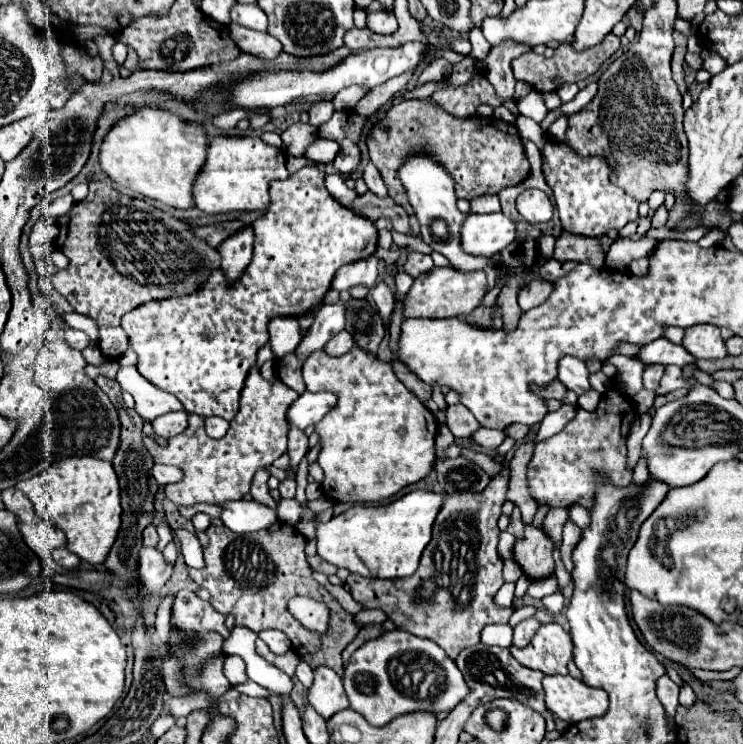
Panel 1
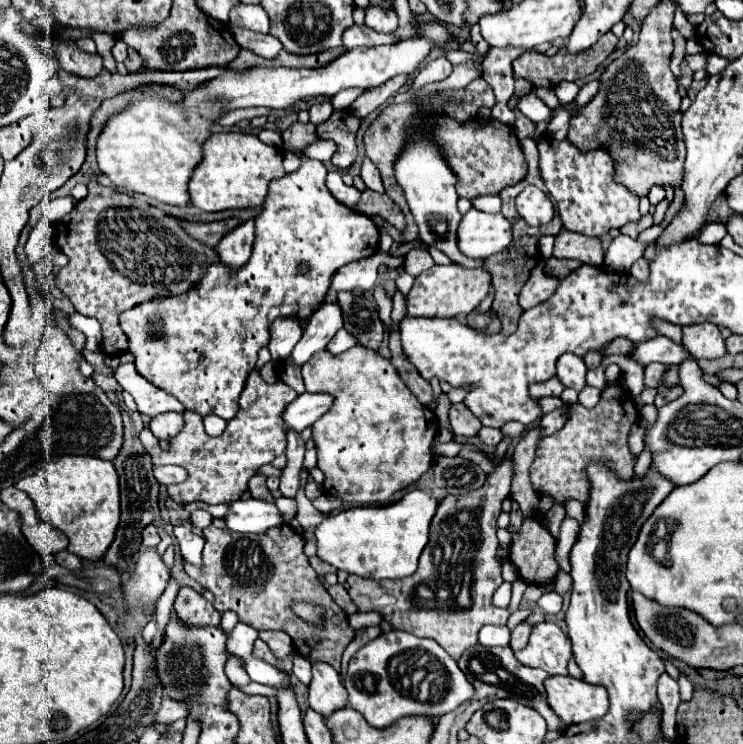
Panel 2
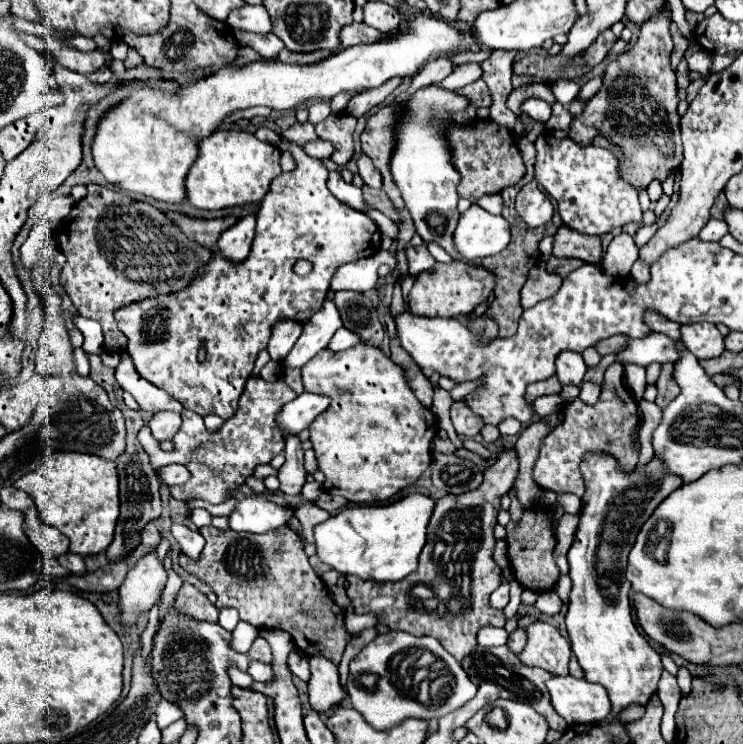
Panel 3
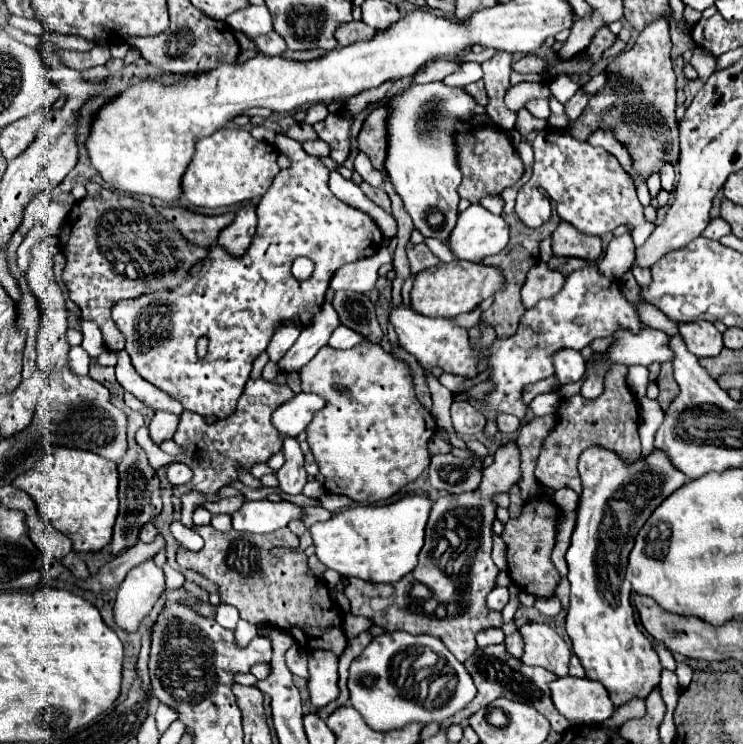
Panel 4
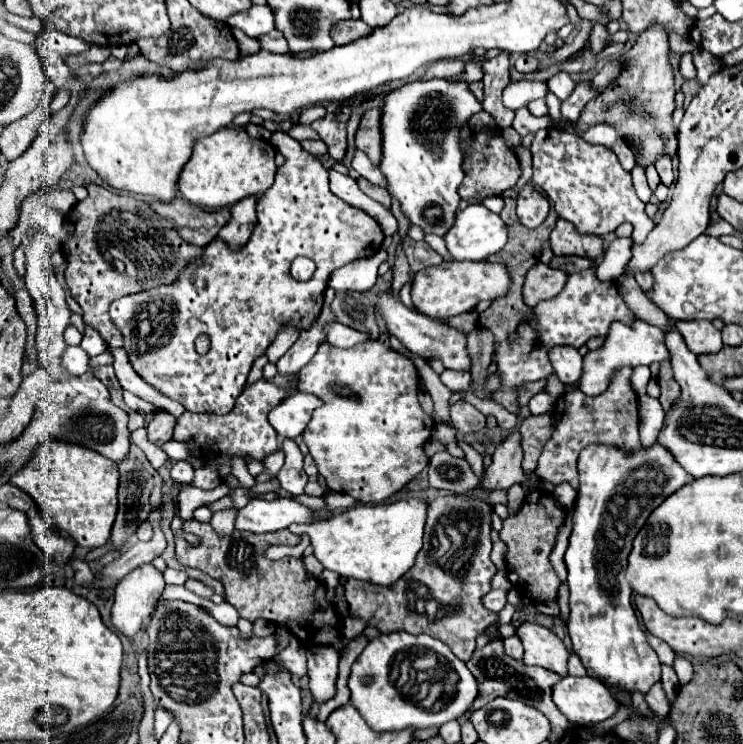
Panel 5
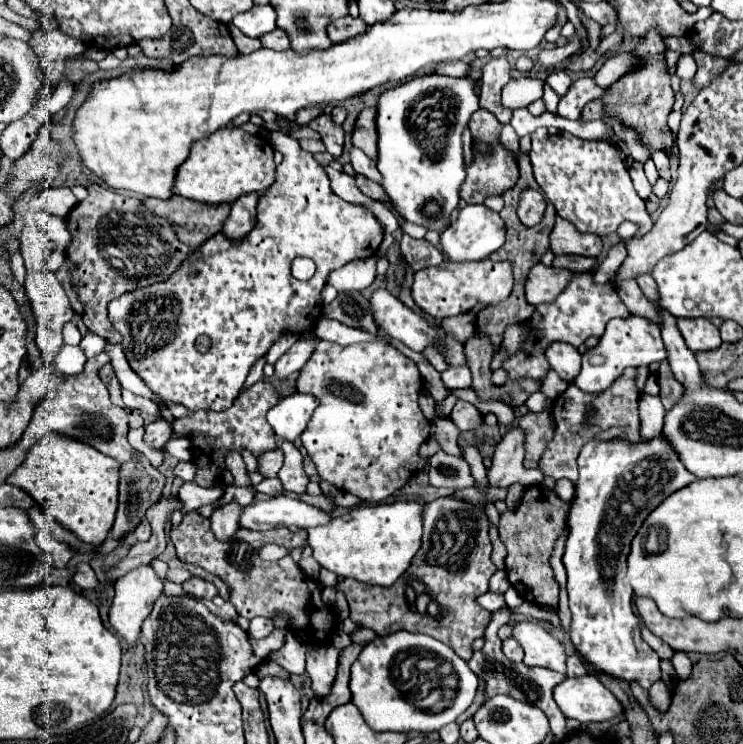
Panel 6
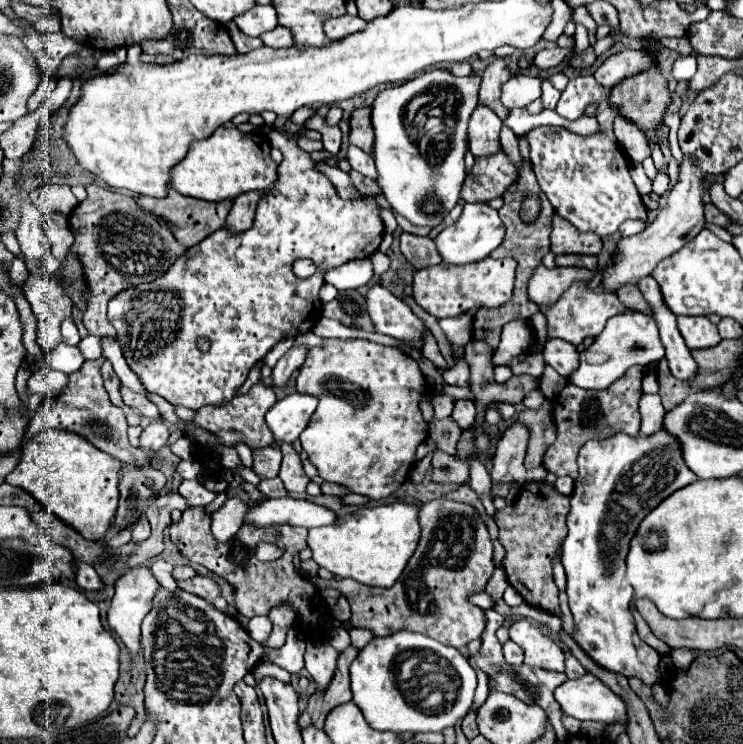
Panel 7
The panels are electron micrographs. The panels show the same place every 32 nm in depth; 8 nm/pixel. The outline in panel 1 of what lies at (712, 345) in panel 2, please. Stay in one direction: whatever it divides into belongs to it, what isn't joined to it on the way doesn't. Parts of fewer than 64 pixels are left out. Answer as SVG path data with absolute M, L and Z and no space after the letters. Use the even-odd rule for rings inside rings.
M702 324L702 326L692 326L684 330L684 340L682 346L696 358L724 358L726 356L726 346L720 336L720 328Z

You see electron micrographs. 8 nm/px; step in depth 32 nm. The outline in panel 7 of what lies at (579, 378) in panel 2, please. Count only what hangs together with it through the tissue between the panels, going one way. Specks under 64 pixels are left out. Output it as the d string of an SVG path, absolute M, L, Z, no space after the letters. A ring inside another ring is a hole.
M548 338L542 354L546 364L550 364L564 378L578 366L578 350L574 344L568 344L566 340Z

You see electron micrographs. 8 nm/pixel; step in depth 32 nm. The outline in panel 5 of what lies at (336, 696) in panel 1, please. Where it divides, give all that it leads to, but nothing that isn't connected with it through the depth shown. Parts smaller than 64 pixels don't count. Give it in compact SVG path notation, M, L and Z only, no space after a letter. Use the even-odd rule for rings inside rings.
M316 646L308 650L308 678L314 702L322 704L334 696L336 676L338 676L338 650L334 650L332 646Z

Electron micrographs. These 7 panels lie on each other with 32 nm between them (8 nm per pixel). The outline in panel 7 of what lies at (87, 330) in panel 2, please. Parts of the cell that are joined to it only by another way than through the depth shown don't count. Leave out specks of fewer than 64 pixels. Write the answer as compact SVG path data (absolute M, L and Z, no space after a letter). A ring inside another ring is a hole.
M86 336L80 344L78 344L82 356L86 360L98 360L102 356L102 348L100 348L100 340L98 336Z

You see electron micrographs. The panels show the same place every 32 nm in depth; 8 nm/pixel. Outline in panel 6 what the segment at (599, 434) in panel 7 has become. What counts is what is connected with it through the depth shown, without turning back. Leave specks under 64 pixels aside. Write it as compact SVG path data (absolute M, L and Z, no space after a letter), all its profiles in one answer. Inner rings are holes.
M626 368L624 374L612 384L612 388L598 392L598 394L580 392L580 388L570 384L558 396L558 400L552 406L556 434L540 460L540 468L546 476L552 476L554 480L570 478L572 482L576 482L578 480L576 458L578 458L580 448L588 440L612 440L618 436L624 436L632 442L640 440L640 432L638 432L640 430L640 416L638 416L640 390L636 384L636 372L638 368Z

